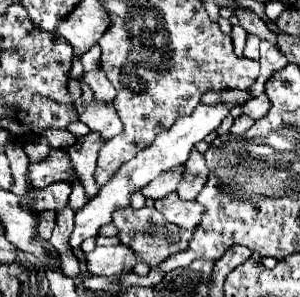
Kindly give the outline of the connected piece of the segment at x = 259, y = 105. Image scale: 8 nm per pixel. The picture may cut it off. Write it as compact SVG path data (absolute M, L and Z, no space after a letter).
M262 94L262 96L258 96L258 98L252 98L252 100L248 100L248 102L242 106L242 112L244 112L246 116L254 118L254 120L262 118L268 110L270 110L270 100L268 100L266 94Z

